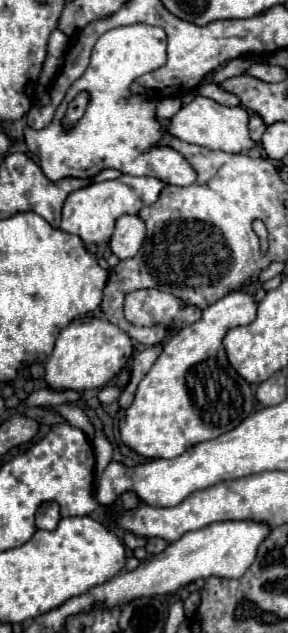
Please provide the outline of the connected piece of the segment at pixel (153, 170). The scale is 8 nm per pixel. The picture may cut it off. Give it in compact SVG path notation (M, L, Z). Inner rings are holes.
M135 23L103 33L91 51L89 67L69 87L65 99L55 111L53 121L41 131L25 127L25 145L39 157L41 171L45 171L49 179L57 181L65 177L91 179L103 169L117 169L127 175L155 177L167 185L191 185L195 181L195 169L187 163L187 159L171 147L157 145L157 141L163 137L163 129L157 123L155 105L145 97L129 97L131 81L155 71L157 67L165 65L165 61L167 35L161 27ZM79 91L89 91L89 107L73 127L65 129L65 109Z

